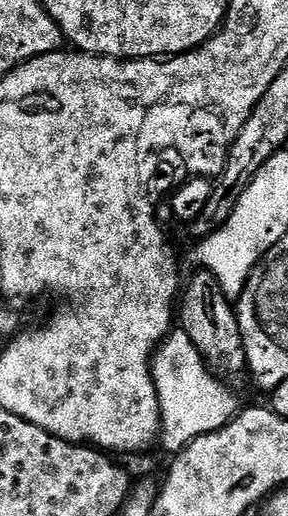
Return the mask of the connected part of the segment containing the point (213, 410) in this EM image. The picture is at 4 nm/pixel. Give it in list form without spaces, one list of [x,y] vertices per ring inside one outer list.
[[[181,331],[171,332],[152,358],[154,382],[162,411],[160,445],[177,455],[198,437],[225,427],[240,412],[238,397],[223,378],[207,368],[206,360],[196,351],[192,339]]]

